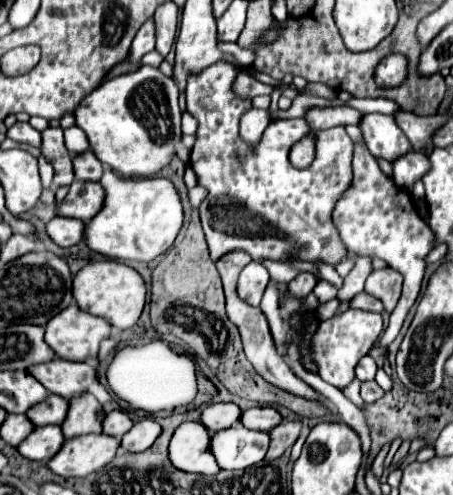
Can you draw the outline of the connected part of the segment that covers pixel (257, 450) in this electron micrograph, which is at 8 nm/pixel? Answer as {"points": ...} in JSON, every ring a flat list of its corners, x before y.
{"points":[[241,423,215,431,209,437,209,451,221,469,247,469,263,461,269,447,269,435,245,429]]}

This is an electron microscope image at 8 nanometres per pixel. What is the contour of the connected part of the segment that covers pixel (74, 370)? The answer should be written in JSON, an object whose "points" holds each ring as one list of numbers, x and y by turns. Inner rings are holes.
{"points":[[55,357,53,361,39,363,27,369,49,393,61,397,75,397,77,393,85,393,91,383,95,383,95,369,87,363,75,363]]}

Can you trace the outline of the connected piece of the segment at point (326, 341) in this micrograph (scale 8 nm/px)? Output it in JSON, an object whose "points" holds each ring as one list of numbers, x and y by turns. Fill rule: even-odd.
{"points":[[349,309,349,313,323,321,313,337,313,357,317,357,317,365,321,365,319,377,337,389,345,389,355,379,355,367,359,359,369,353,369,349,379,339,381,331,383,331,381,315,367,311]]}

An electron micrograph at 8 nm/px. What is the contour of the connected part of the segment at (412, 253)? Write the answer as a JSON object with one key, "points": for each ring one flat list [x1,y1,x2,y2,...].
{"points":[[365,141,355,145,353,189,349,189,349,193,345,193,345,197,337,203,333,219,341,233,341,239,345,241,345,245,351,253,379,257,379,259,387,261,389,267,393,267,404,277,401,297,395,311,391,313,385,335,381,337,381,345,387,347,399,335,399,329,419,295,421,281,423,281,423,275,427,269,425,257,435,247,435,233,419,217,411,195,405,193,405,189,397,189,393,179,387,179,387,175,379,169,377,161,369,155]]}

